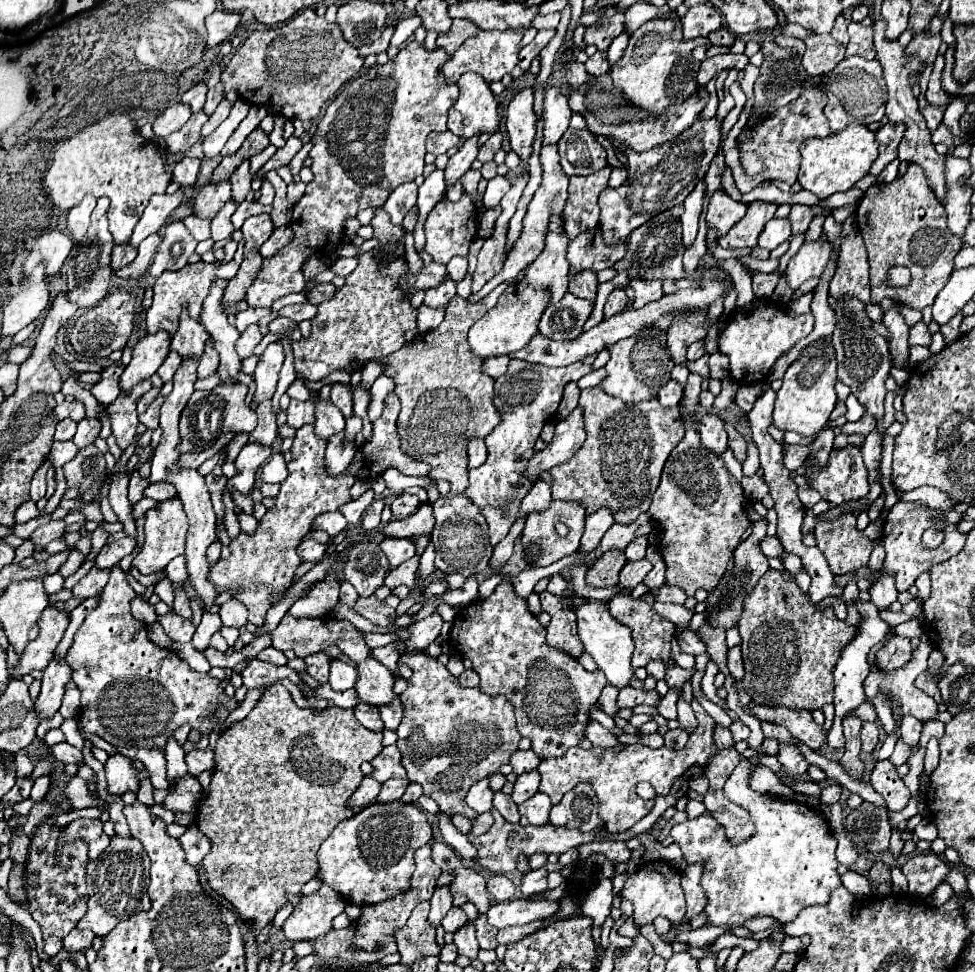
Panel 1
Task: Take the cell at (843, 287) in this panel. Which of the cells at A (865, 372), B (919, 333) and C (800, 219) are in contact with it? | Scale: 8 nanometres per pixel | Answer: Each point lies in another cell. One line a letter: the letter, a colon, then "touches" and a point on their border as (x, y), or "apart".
A: touches (853, 297)
B: apart
C: apart

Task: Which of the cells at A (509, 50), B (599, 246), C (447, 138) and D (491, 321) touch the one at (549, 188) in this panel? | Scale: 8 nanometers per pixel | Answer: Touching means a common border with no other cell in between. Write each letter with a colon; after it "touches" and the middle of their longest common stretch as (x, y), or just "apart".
A: apart
B: apart
C: apart
D: touches (513, 280)

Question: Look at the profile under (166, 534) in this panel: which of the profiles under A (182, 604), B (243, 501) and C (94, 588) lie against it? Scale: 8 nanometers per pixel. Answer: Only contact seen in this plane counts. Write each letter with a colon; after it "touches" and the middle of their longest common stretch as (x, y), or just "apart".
A: apart
B: apart
C: apart

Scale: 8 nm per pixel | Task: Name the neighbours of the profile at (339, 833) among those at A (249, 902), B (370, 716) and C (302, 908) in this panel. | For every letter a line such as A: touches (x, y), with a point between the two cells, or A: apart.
A: touches (326, 838)
B: apart
C: touches (335, 890)

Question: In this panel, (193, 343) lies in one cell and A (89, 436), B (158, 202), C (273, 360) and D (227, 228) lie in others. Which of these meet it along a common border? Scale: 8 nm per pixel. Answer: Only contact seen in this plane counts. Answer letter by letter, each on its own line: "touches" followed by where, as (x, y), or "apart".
A: apart
B: apart
C: apart
D: apart

